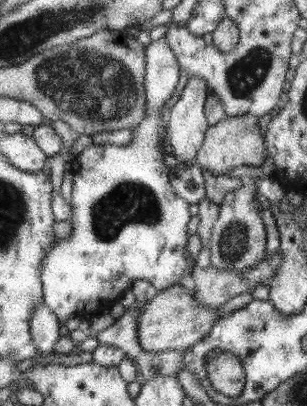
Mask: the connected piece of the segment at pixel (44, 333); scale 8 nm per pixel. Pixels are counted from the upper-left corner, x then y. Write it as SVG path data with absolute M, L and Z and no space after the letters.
M41 300L31 315L31 321L28 322L33 343L37 346L40 355L53 353L53 348L61 337L60 326L61 323L53 315L53 311L47 307L44 300Z

